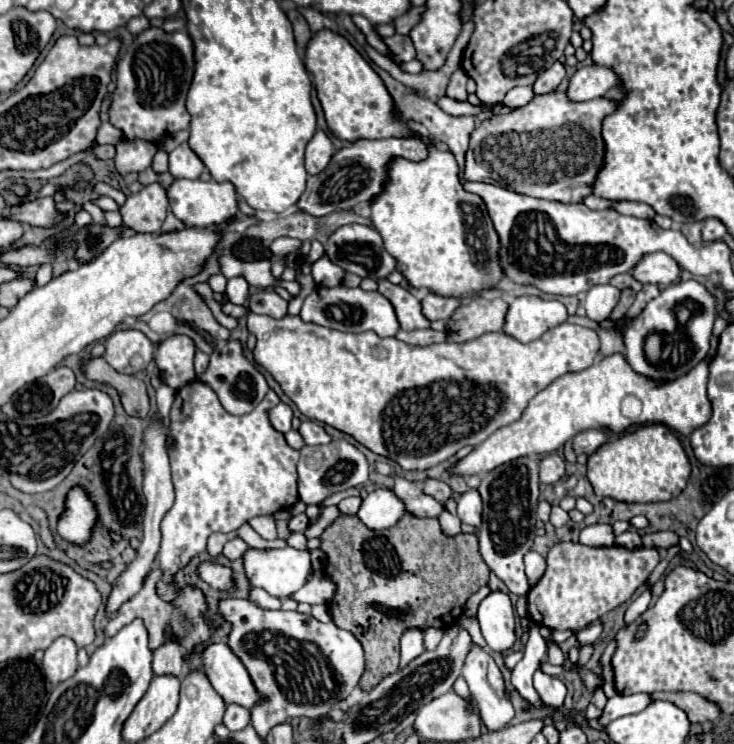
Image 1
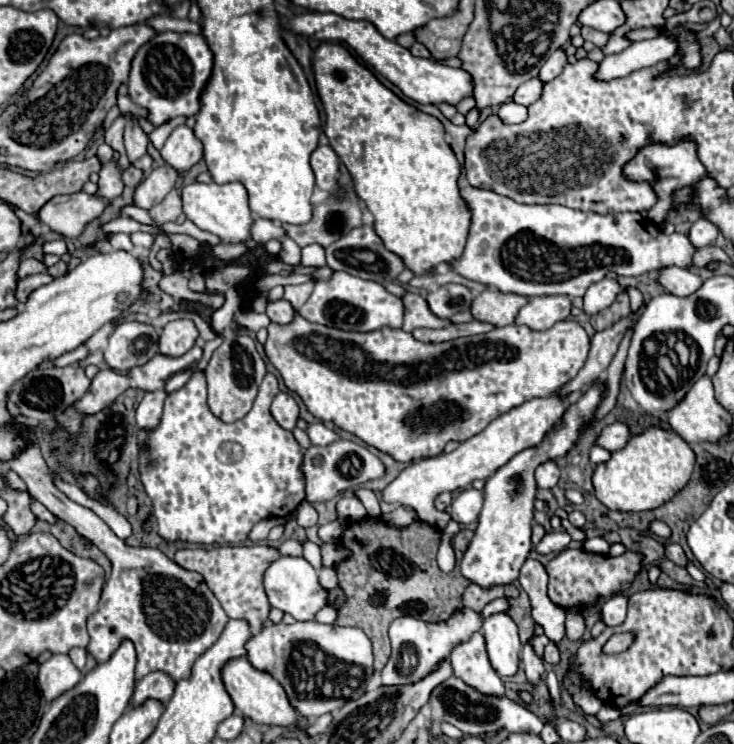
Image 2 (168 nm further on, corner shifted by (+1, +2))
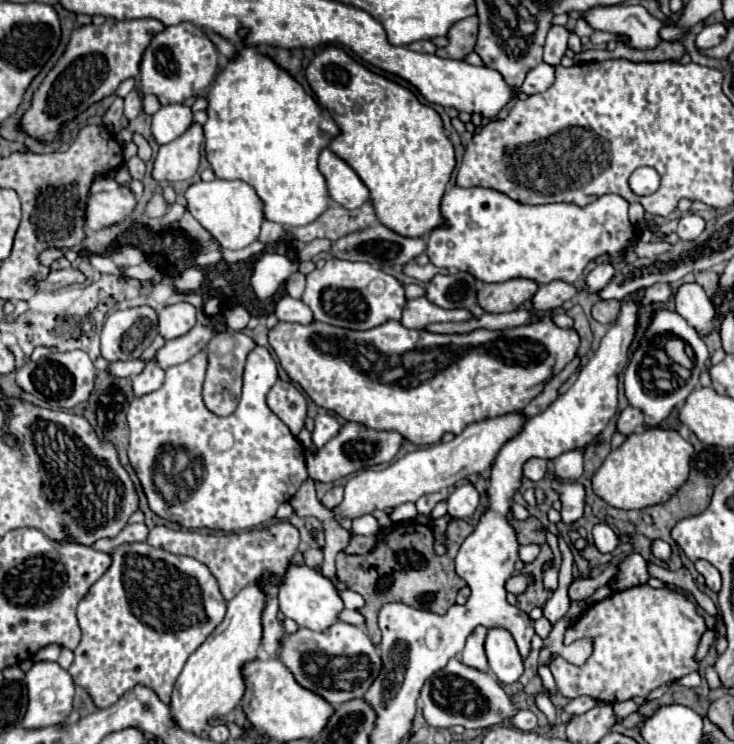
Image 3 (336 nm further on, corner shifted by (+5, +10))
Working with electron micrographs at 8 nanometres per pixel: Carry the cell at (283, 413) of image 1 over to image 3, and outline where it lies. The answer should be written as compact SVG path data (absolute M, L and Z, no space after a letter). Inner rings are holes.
M278 380L268 392L270 410L292 430L296 436L304 428L306 418L306 400L290 382Z

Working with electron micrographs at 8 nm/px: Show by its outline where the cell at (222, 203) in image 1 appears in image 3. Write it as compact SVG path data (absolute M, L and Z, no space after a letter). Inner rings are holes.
M212 180L212 182L194 182L186 190L186 202L190 214L228 250L240 250L254 242L264 220L262 202L254 188L242 180Z

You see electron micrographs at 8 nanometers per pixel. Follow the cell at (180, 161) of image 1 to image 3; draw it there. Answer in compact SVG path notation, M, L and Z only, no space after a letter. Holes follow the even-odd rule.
M182 104L162 106L152 116L152 136L158 144L168 144L180 138L192 126L192 110Z

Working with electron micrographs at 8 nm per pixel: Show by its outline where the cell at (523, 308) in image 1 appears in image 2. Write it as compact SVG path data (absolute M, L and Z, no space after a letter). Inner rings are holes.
M538 296L530 298L526 306L520 308L516 316L516 324L524 324L532 330L548 330L556 322L566 320L570 314L572 302L568 296Z

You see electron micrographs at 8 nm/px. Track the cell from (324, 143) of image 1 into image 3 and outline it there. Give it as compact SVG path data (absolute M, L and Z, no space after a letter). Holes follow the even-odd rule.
M328 148L320 152L318 170L326 178L330 198L344 208L358 208L368 200L368 188L362 184L358 174Z

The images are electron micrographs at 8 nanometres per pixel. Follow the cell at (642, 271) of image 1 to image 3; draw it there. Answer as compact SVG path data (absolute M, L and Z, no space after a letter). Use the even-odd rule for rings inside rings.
M684 282L676 288L676 312L700 334L708 334L714 326L714 308L698 282Z

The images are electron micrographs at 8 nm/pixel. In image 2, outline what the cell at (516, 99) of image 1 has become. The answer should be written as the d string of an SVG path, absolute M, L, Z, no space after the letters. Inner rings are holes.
M530 78L526 80L514 94L514 102L522 104L522 106L530 106L534 104L540 96L542 96L542 86L544 82L540 78Z

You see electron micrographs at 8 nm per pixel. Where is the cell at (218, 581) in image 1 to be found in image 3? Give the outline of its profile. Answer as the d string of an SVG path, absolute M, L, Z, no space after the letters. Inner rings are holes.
M276 522L264 530L248 530L248 532L236 532L236 534L198 534L192 530L172 530L166 526L156 526L150 530L146 542L166 552L184 554L184 556L190 556L202 562L212 572L212 576L218 580L220 592L226 600L232 600L248 584L254 584L254 582L262 584L264 594L268 598L266 608L262 612L262 626L264 626L262 646L272 658L276 656L278 642L282 640L282 626L276 618L278 582L284 576L284 570L294 558L294 554L300 550L298 530L290 522Z

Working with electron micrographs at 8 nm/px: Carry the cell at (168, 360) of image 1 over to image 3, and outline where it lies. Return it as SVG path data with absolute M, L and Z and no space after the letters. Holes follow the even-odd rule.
M180 302L174 306L166 306L160 314L158 332L164 340L174 340L178 336L184 336L194 324L196 324L196 310L194 306Z

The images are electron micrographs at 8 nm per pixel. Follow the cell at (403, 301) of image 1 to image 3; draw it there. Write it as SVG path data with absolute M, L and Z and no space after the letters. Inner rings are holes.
M414 298L406 302L400 322L406 328L424 328L430 322L464 322L470 318L472 314L464 308L444 310L440 306L434 306L426 298Z

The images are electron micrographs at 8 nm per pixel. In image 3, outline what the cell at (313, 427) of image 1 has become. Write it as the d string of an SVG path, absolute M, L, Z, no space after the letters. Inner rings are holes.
M318 414L314 418L314 432L312 432L312 442L316 448L322 448L330 438L334 438L340 430L338 420L332 414Z

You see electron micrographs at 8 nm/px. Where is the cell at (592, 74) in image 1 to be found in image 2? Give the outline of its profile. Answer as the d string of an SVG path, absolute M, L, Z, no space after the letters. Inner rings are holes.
M676 34L634 42L624 52L614 54L614 56L606 56L600 62L596 78L600 78L600 80L622 78L622 76L626 76L626 74L630 74L634 70L654 66L660 60L668 60L668 58L672 58L676 54L678 54L678 38L676 38Z

